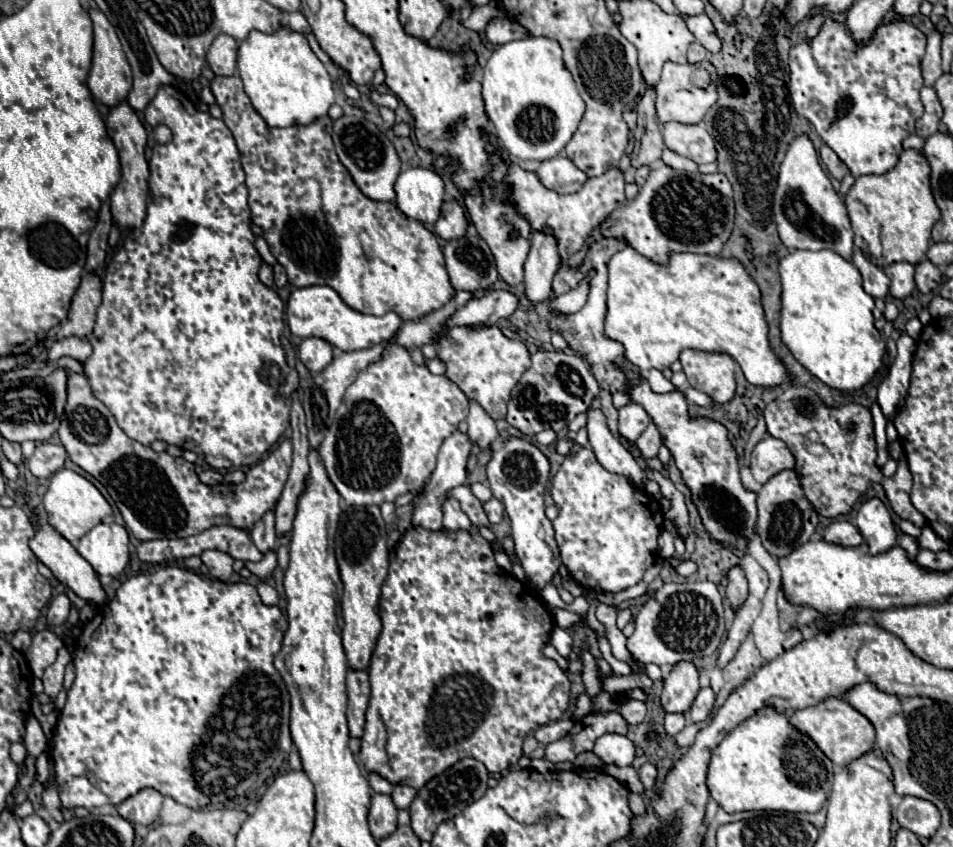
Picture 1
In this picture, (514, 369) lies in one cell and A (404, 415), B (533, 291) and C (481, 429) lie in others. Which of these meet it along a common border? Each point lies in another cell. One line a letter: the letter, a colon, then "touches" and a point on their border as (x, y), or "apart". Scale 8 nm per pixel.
A: touches (457, 385)
B: apart
C: touches (483, 408)

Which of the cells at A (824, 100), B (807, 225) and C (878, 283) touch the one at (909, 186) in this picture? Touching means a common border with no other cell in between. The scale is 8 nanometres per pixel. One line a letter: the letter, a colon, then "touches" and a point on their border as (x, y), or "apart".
A: touches (884, 172)
B: touches (850, 221)
C: touches (868, 258)

